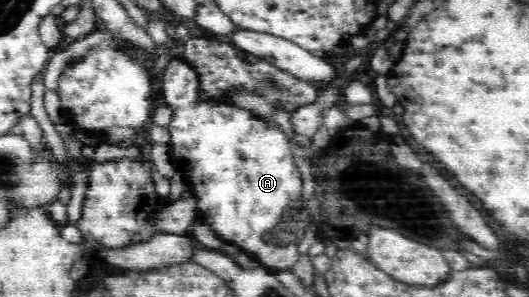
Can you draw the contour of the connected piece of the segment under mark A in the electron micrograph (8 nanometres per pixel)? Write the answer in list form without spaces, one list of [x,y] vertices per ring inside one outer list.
[[[171,59],[168,66],[163,72],[161,77],[161,87],[163,90],[163,97],[167,103],[170,103],[173,107],[176,107],[175,117],[171,120],[169,125],[166,125],[171,132],[170,150],[173,161],[175,162],[176,169],[183,174],[185,180],[188,182],[192,192],[198,199],[198,211],[199,220],[202,223],[207,224],[211,230],[213,230],[220,239],[225,242],[235,244],[239,248],[243,249],[243,252],[251,255],[257,260],[262,267],[265,267],[271,272],[283,272],[289,271],[299,261],[300,254],[298,253],[297,244],[293,241],[303,239],[304,231],[309,224],[309,221],[297,221],[291,215],[295,209],[289,208],[289,203],[301,198],[301,187],[303,187],[303,179],[297,168],[297,164],[293,160],[292,145],[289,144],[289,140],[285,138],[285,134],[275,126],[265,124],[265,122],[257,119],[252,113],[240,111],[239,108],[233,104],[209,104],[209,102],[199,101],[195,104],[195,99],[199,96],[199,82],[197,82],[197,74],[195,70],[187,64],[183,59]]]

